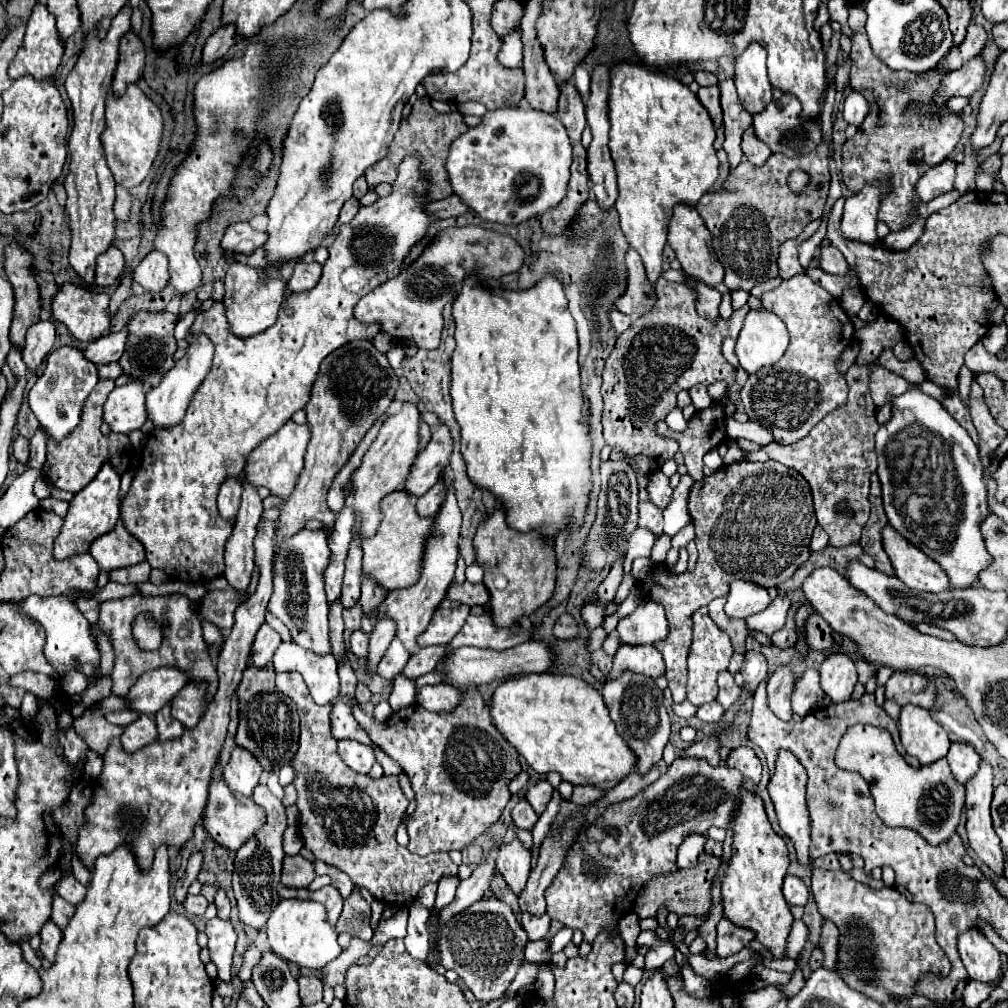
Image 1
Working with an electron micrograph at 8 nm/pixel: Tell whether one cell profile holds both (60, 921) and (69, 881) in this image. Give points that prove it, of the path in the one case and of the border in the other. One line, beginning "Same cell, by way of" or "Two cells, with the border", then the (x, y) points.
Two cells, with the border (55, 893), (58, 894), (58, 896), (64, 898), (64, 900), (70, 902), (70, 904), (73, 904), (75, 907)

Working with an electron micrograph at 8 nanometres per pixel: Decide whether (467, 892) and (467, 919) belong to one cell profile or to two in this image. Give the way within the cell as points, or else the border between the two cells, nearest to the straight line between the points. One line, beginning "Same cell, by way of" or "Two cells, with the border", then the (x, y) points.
Two cells, with the border (432, 946), (435, 944), (435, 931), (438, 926), (444, 925), (450, 918), (459, 914), (462, 910), (466, 910), (474, 902), (491, 894)

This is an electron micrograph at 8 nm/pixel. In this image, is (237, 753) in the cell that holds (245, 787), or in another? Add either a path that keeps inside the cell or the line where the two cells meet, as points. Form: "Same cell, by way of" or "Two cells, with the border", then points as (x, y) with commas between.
Same cell, by way of (238, 767)

